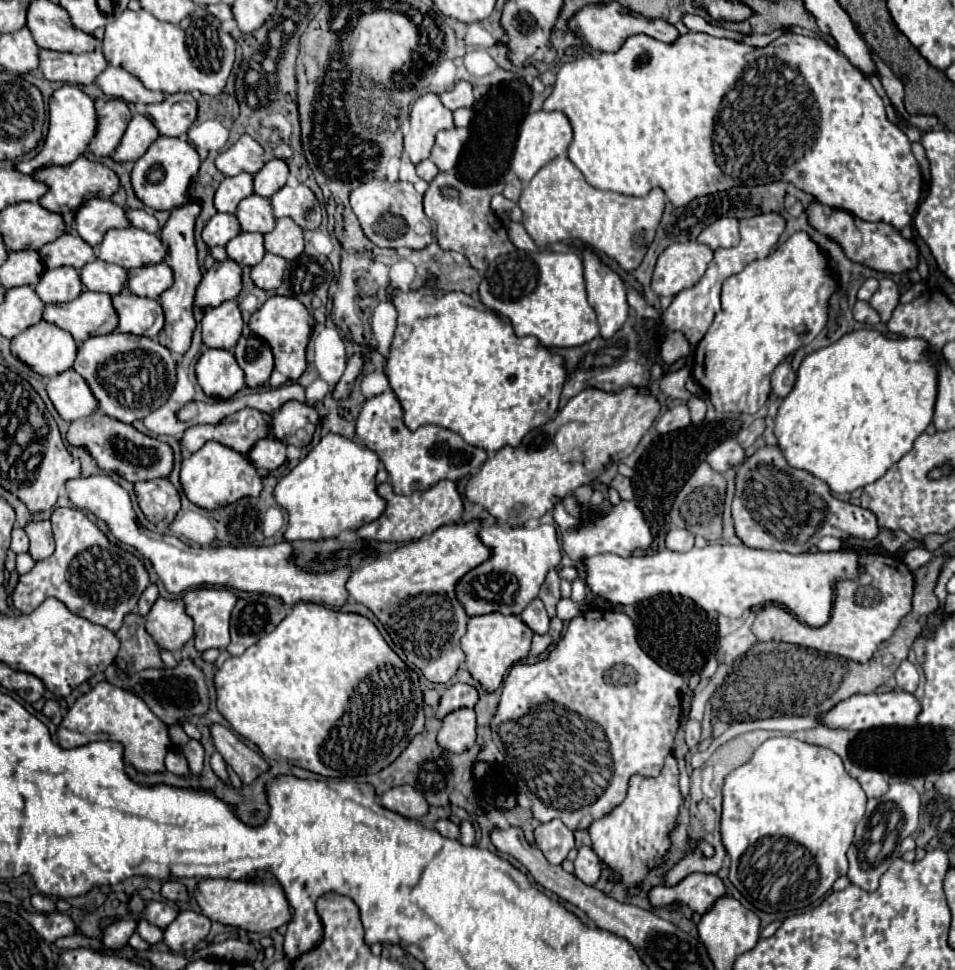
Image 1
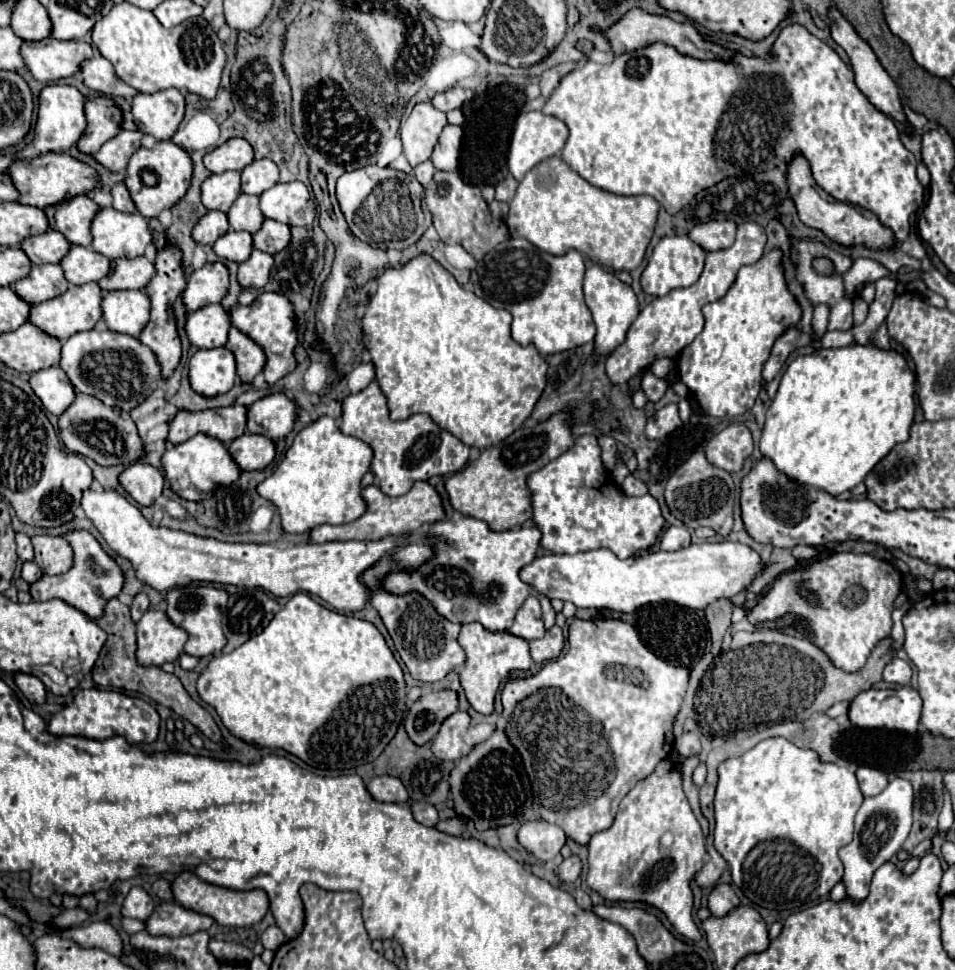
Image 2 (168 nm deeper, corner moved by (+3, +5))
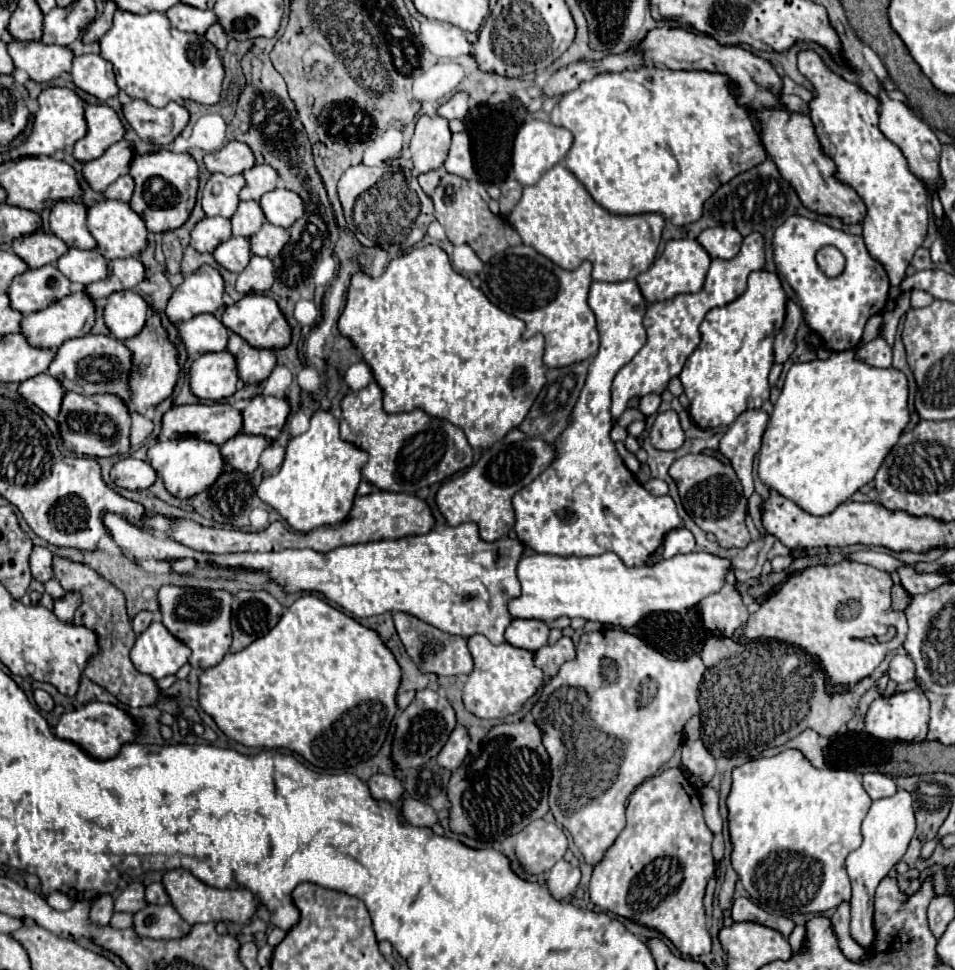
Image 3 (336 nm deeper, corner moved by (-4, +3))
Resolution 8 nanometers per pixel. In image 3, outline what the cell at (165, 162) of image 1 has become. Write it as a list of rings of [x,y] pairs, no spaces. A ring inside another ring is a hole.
[[[166,149],[138,155],[130,163],[130,175],[136,185],[134,195],[130,199],[130,207],[142,217],[150,233],[174,231],[188,221],[198,191],[198,165],[192,155],[174,153]]]

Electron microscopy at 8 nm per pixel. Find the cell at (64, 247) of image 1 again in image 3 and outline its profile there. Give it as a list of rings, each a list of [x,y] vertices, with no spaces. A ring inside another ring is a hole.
[[[32,233],[26,237],[18,237],[12,243],[12,251],[28,263],[28,267],[44,267],[48,263],[56,263],[68,247],[62,239],[52,233]]]

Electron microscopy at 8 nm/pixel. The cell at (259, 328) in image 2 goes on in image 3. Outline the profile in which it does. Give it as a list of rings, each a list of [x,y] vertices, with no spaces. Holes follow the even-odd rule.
[[[244,295],[240,301],[224,307],[222,313],[222,323],[238,333],[242,339],[246,339],[254,347],[264,347],[264,349],[278,349],[286,347],[290,343],[290,325],[286,323],[284,315],[280,313],[276,301],[268,295]]]

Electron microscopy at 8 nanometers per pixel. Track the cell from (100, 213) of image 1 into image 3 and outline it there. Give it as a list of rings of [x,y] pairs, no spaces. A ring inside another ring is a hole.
[[[60,201],[50,211],[50,229],[68,247],[96,249],[96,241],[86,227],[86,207],[74,201]]]

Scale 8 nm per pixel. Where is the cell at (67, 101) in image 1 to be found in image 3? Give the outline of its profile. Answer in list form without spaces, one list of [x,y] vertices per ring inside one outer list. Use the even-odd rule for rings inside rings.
[[[48,87],[38,95],[38,111],[34,115],[32,133],[28,139],[10,151],[12,157],[38,157],[38,155],[56,155],[64,147],[72,147],[78,139],[86,135],[86,119],[84,119],[84,101],[72,91],[64,87]]]

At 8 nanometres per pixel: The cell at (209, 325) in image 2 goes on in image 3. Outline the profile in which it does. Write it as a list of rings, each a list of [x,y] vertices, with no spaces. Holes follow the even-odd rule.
[[[210,313],[194,315],[188,321],[178,323],[178,339],[184,343],[190,357],[224,351],[228,341],[228,329],[222,321]]]

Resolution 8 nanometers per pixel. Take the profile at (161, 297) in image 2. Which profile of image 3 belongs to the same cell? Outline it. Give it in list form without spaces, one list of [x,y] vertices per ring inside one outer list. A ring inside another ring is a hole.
[[[154,311],[148,315],[144,329],[136,337],[126,339],[124,345],[130,349],[134,365],[130,369],[130,381],[128,381],[130,397],[122,403],[126,405],[126,409],[130,413],[144,415],[152,407],[156,407],[158,403],[162,403],[164,399],[168,399],[172,395],[172,389],[174,389],[174,385],[178,381],[178,373],[180,373],[180,367],[176,361],[176,347],[168,341],[168,335],[160,325],[160,317]]]

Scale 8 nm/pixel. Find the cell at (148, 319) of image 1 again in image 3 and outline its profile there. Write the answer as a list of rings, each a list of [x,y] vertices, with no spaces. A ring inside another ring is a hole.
[[[118,291],[108,297],[104,307],[104,323],[118,339],[134,337],[142,331],[146,323],[148,305],[142,295],[132,291]]]

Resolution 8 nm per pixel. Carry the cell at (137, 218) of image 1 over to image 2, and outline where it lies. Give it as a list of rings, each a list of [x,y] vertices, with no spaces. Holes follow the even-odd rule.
[[[125,185],[113,187],[113,209],[123,213],[135,213],[135,203],[131,203],[131,195]]]

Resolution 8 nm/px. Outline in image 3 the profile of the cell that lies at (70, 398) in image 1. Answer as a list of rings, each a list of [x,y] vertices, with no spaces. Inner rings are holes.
[[[48,373],[30,377],[20,383],[18,393],[32,405],[36,405],[40,411],[44,411],[48,417],[56,419],[60,413],[60,403],[64,397],[64,389],[58,379],[50,377]]]

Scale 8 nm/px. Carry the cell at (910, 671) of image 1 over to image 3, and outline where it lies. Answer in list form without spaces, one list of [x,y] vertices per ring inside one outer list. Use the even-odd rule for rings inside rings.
[[[894,655],[890,661],[888,675],[896,683],[906,683],[914,679],[914,661],[908,655]]]

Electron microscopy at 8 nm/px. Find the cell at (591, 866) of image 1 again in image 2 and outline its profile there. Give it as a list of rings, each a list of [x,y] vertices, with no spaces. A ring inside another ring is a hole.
[[[571,855],[569,859],[565,859],[559,867],[557,867],[557,871],[559,871],[559,877],[563,879],[563,881],[567,881],[567,883],[573,883],[575,879],[579,879],[579,875],[581,875],[581,857],[579,855]]]

